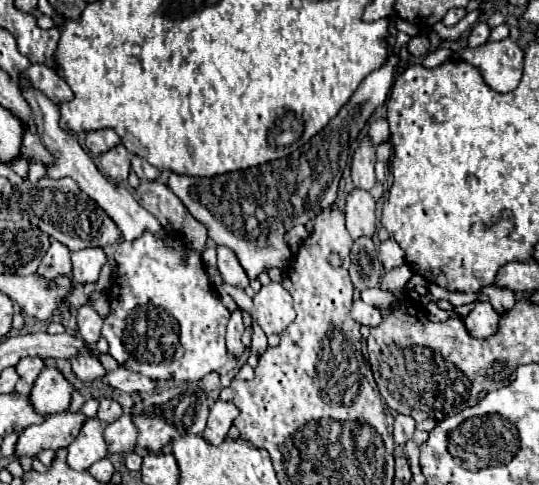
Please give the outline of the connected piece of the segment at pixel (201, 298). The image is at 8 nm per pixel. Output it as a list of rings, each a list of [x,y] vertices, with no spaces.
[[[145,232],[141,238],[133,240],[133,242],[127,242],[123,240],[115,252],[115,260],[117,260],[117,276],[115,276],[115,284],[111,288],[111,314],[105,318],[105,324],[103,324],[103,336],[107,338],[109,342],[109,354],[119,362],[123,364],[125,368],[133,370],[133,372],[141,372],[153,380],[187,380],[187,382],[193,382],[193,380],[201,380],[205,374],[209,372],[217,372],[219,376],[231,372],[235,366],[237,366],[237,358],[231,356],[227,352],[227,346],[225,346],[225,328],[227,328],[227,322],[229,322],[229,310],[223,306],[219,294],[215,292],[215,288],[209,284],[207,280],[207,274],[205,274],[205,266],[203,266],[203,260],[199,256],[199,252],[195,250],[189,250],[189,260],[185,260],[181,256],[181,250],[179,250],[181,244],[177,242],[169,242],[169,240],[159,240],[155,238],[151,232]]]

